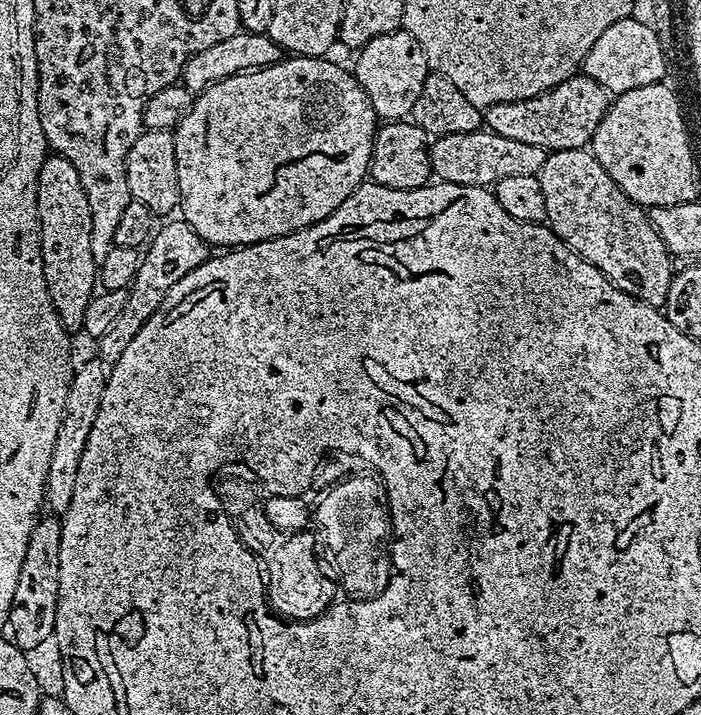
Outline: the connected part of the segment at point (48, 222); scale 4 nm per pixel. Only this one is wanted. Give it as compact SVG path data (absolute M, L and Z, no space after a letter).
M49 154L42 162L42 170L36 172L36 221L40 227L40 253L50 302L64 328L83 329L86 306L92 301L98 288L98 265L94 262L94 250L90 250L92 207L86 198L86 190L82 186L78 170L74 170L73 164L66 158Z

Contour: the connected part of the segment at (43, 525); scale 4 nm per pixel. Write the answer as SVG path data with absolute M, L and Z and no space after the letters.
M44 514L39 517L30 534L30 542L26 542L26 558L22 558L22 570L18 570L18 587L14 589L14 602L10 606L8 624L12 633L11 639L25 654L31 653L31 648L40 648L53 639L56 630L56 611L58 610L58 566L62 550L62 530L60 520L55 515Z

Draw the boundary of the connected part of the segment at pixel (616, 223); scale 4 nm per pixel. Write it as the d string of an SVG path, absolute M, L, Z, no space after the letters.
M583 148L548 152L539 174L542 195L546 198L546 224L552 229L563 244L570 246L586 262L590 262L618 290L646 302L650 306L660 308L666 294L670 290L670 282L674 275L674 257L668 247L658 238L654 226L648 220L648 213L633 200L602 170L602 166L592 157L591 151Z

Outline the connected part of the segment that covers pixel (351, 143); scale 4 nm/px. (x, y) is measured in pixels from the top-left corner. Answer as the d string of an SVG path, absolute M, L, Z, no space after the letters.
M289 55L281 58L276 64L265 68L253 68L250 72L239 72L228 76L222 82L210 85L193 99L179 124L174 129L176 137L176 157L178 158L178 190L180 191L179 211L182 213L188 225L198 233L209 246L218 247L220 250L231 250L246 244L257 244L263 240L273 240L275 236L285 236L291 232L297 232L308 228L311 224L322 222L354 190L359 184L365 183L369 175L368 167L372 161L372 147L378 127L378 117L372 108L370 98L362 90L362 86L356 81L355 75L344 68L339 68L332 58L318 56Z

